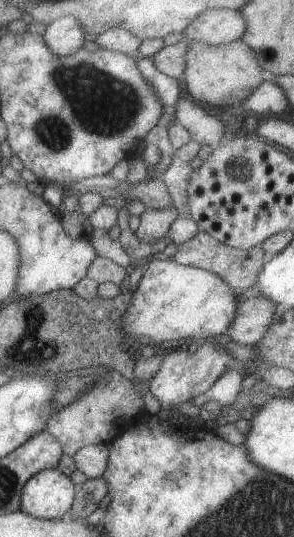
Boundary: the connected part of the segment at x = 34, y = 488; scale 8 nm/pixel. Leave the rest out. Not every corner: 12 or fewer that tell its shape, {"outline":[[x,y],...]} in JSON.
{"outline":[[60,467],[36,474],[22,510],[59,520],[78,497],[72,475]]}

